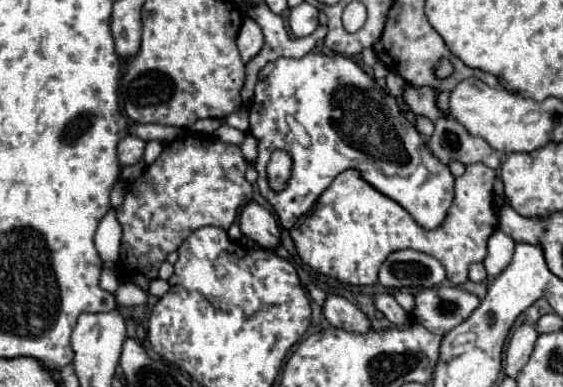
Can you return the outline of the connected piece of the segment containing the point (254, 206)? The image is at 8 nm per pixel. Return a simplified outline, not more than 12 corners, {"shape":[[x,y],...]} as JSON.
{"shape":[[257,202],[239,214],[247,238],[269,252],[281,246],[273,214]]}

